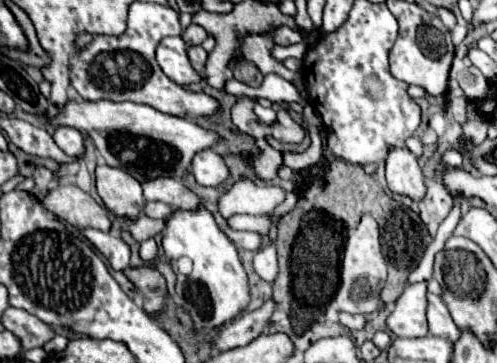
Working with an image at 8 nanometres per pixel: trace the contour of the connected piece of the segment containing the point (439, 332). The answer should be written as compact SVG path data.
M427 294L427 300L429 300L429 306L427 306L427 320L429 320L429 330L431 334L435 336L441 336L441 338L451 338L451 340L457 340L461 330L455 326L453 318L449 316L449 310L445 306L445 302L441 300L441 296L435 296L435 294Z

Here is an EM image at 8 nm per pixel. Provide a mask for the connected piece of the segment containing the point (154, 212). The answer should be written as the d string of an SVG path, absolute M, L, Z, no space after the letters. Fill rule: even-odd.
M147 202L145 208L143 208L143 214L147 214L149 218L155 218L155 220L163 220L171 214L171 206L165 204L165 202Z

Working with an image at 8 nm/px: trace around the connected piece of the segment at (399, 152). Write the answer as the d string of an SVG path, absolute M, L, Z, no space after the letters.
M389 146L385 172L391 192L411 196L413 200L421 200L425 196L423 172L417 162L417 156L409 148Z

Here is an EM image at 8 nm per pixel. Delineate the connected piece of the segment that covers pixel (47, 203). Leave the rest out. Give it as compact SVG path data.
M59 184L55 190L47 192L41 202L49 212L57 214L59 220L73 224L75 228L99 228L109 232L111 220L103 206L99 206L89 194L73 184Z

